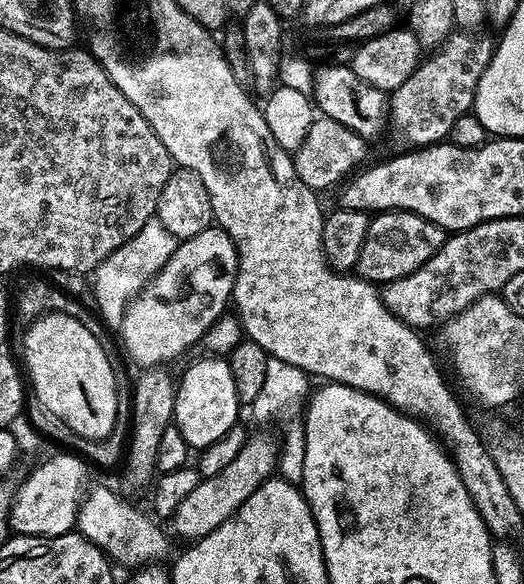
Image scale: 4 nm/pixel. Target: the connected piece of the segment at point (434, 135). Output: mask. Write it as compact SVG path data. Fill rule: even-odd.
M454 33L450 35L446 43L441 44L430 54L433 55L430 59L428 56L422 62L416 73L407 81L407 85L392 92L389 101L392 130L394 127L410 143L408 146L413 149L434 147L437 143L446 142L451 129L455 129L459 117L470 114L476 108L479 81L483 81L483 73L487 73L487 69L491 65L494 50L494 40L489 40L485 33Z

